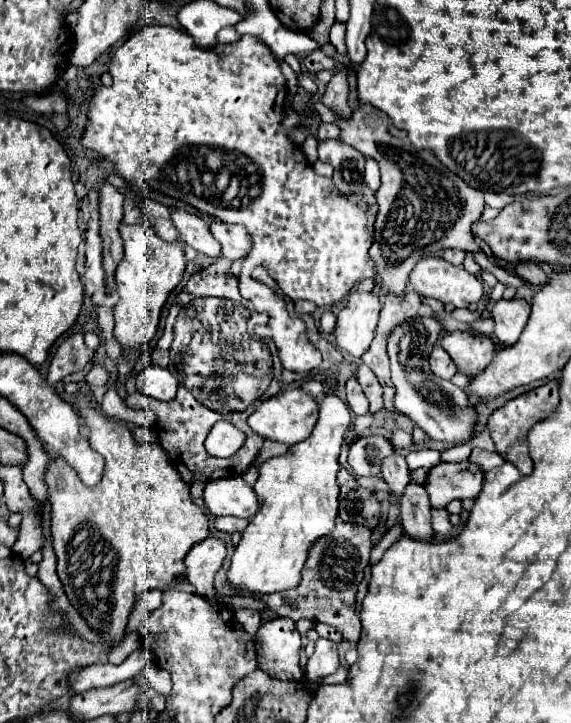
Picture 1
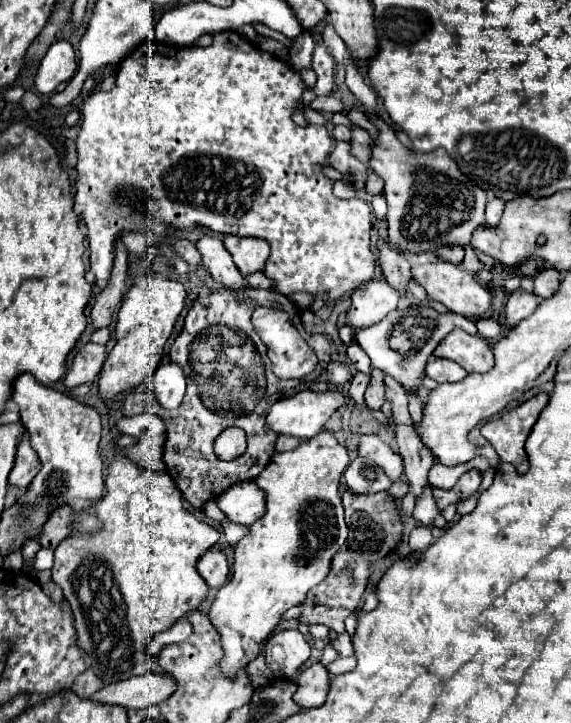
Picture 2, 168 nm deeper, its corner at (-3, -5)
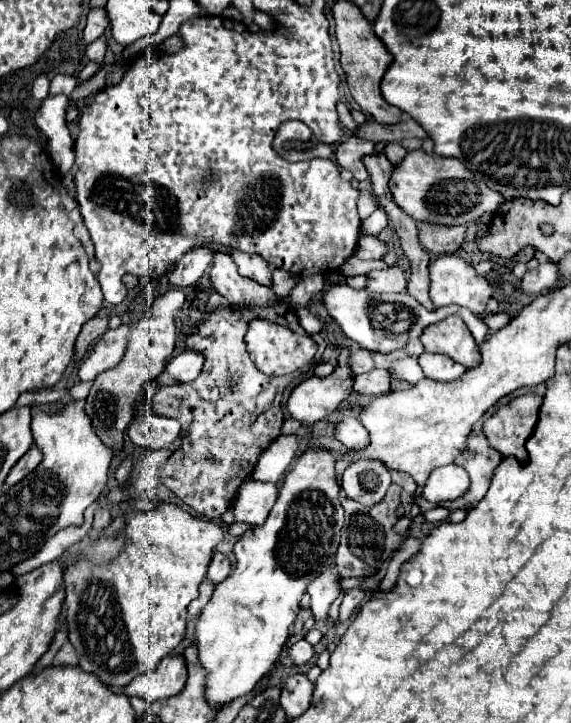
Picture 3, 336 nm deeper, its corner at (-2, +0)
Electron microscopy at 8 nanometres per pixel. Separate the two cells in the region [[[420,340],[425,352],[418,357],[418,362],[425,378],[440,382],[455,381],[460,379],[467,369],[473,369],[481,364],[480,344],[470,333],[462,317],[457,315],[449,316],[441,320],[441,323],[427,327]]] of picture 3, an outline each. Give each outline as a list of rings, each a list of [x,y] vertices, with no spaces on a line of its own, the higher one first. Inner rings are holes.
[[[457,315],[427,327],[420,340],[425,352],[447,355],[466,369],[473,369],[481,364],[480,344],[470,333],[462,317]]]
[[[423,352],[418,357],[418,362],[425,374],[425,378],[433,379],[433,381],[455,381],[467,372],[464,365],[455,362],[447,355]]]

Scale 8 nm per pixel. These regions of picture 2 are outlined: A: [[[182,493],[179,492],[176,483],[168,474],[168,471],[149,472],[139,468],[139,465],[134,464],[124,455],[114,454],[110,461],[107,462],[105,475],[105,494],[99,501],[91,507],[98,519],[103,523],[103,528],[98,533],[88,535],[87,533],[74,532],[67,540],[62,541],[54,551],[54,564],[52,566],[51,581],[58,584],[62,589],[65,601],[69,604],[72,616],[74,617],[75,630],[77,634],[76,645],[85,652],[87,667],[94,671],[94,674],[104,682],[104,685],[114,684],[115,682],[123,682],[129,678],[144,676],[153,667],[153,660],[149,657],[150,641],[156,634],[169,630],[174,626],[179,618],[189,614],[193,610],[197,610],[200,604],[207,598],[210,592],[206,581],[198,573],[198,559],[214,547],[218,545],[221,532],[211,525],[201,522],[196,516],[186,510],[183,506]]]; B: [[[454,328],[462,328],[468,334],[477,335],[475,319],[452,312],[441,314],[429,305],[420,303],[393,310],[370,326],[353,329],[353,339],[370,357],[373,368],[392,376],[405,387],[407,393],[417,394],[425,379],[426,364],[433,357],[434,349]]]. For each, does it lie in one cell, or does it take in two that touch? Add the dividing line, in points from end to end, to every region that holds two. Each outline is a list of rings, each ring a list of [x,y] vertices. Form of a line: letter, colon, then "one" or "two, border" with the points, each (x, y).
A: one
B: one

